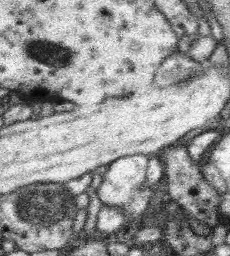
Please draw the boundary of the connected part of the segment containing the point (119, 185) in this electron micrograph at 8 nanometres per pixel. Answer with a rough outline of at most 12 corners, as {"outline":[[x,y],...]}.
{"outline":[[134,154],[108,164],[97,190],[109,208],[123,207],[135,228],[153,200],[150,156]]}

